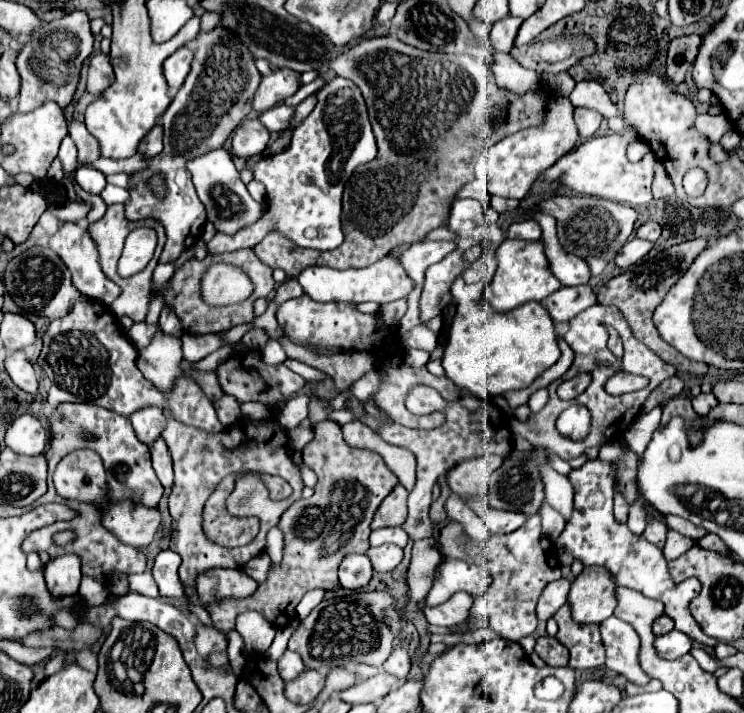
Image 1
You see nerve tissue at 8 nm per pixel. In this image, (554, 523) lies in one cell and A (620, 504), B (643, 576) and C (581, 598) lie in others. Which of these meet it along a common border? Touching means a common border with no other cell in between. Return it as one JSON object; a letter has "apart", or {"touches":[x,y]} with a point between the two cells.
{"A":"apart","B":{"touches":[562,531]},"C":"apart"}

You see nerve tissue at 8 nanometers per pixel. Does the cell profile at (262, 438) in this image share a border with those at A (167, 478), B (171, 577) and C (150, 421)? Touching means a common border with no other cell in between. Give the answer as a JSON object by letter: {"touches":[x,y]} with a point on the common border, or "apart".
{"A":{"touches":[171,459]},"B":{"touches":[178,567]},"C":{"touches":[165,422]}}

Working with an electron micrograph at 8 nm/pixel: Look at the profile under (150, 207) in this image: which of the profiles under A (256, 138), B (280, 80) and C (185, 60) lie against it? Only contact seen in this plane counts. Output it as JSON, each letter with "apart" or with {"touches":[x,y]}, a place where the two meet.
{"A":{"touches":[241,122]},"B":{"touches":[253,96]},"C":{"touches":[190,65]}}

